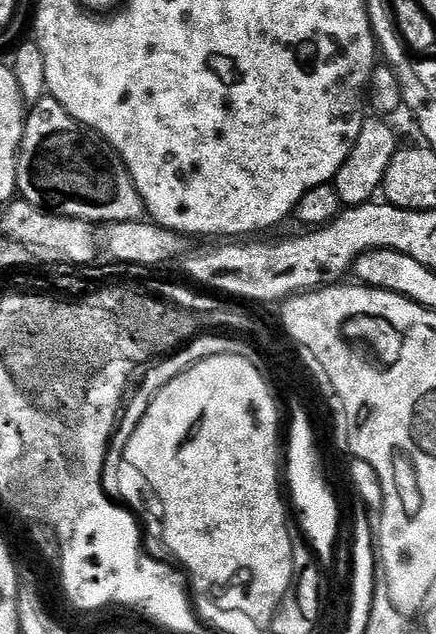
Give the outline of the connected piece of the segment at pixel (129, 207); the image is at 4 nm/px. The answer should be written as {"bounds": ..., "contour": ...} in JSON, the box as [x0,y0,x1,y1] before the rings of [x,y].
{"bounds":[16,95,146,223],"contour":[[[51,95],[44,96],[27,110],[24,138],[20,144],[20,155],[16,158],[16,187],[23,200],[56,217],[73,217],[89,223],[143,221],[146,217],[142,195],[112,144],[85,125],[78,124],[66,107],[62,107],[62,103]]]}

